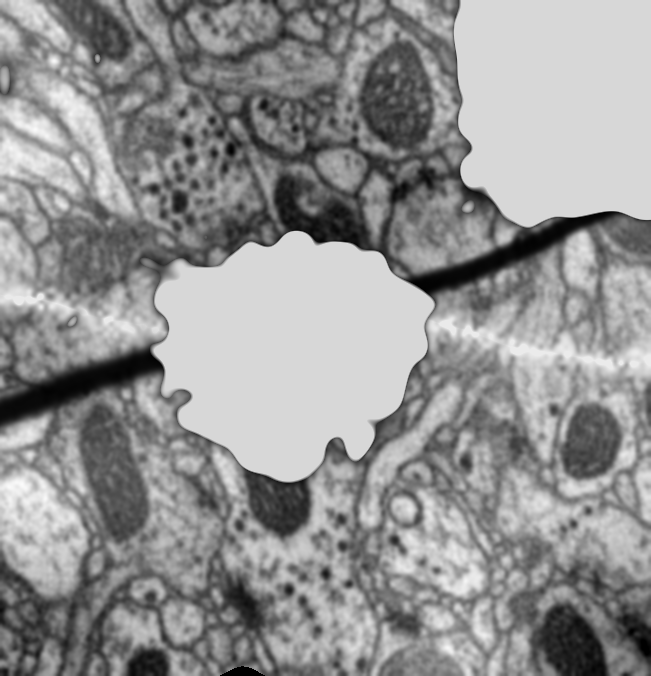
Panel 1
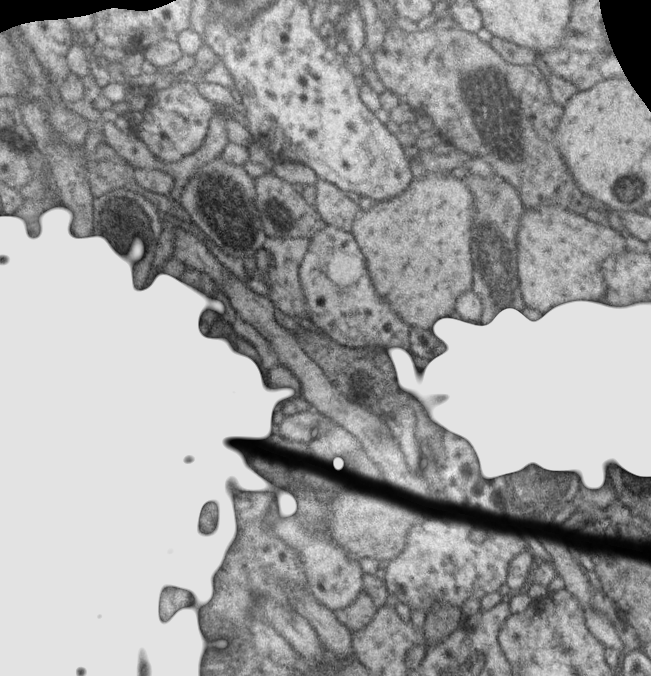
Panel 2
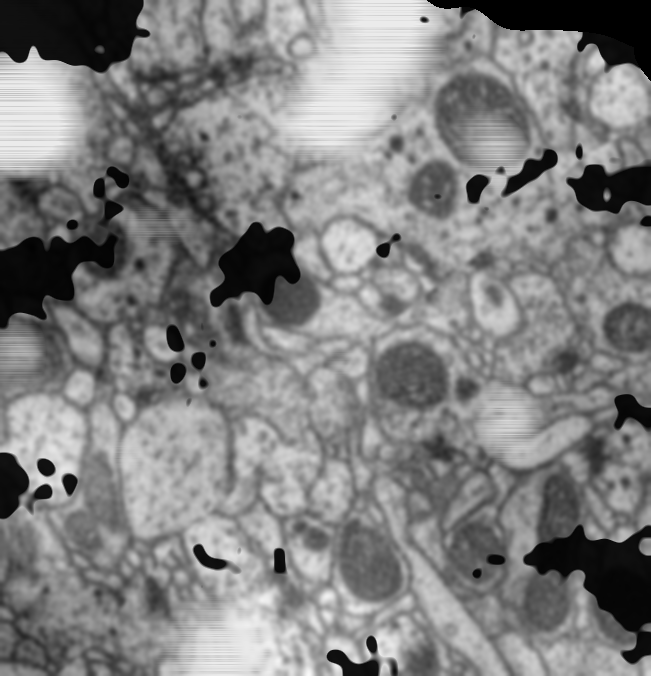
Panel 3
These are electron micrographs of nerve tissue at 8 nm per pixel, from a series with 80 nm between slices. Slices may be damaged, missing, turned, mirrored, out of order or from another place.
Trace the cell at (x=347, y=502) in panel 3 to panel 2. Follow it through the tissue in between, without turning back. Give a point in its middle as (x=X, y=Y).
(x=284, y=291)

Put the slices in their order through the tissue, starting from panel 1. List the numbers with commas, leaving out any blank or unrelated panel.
1, 2, 3

